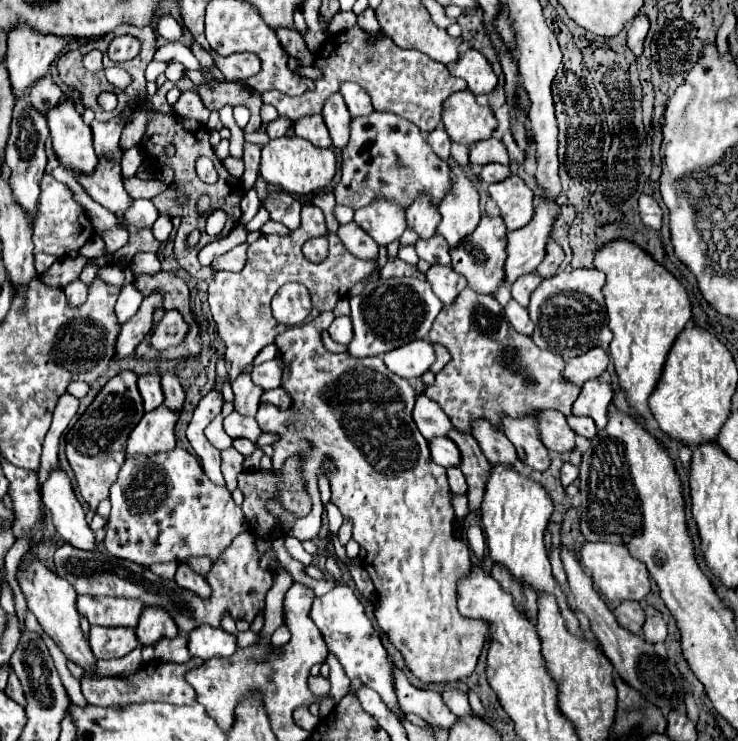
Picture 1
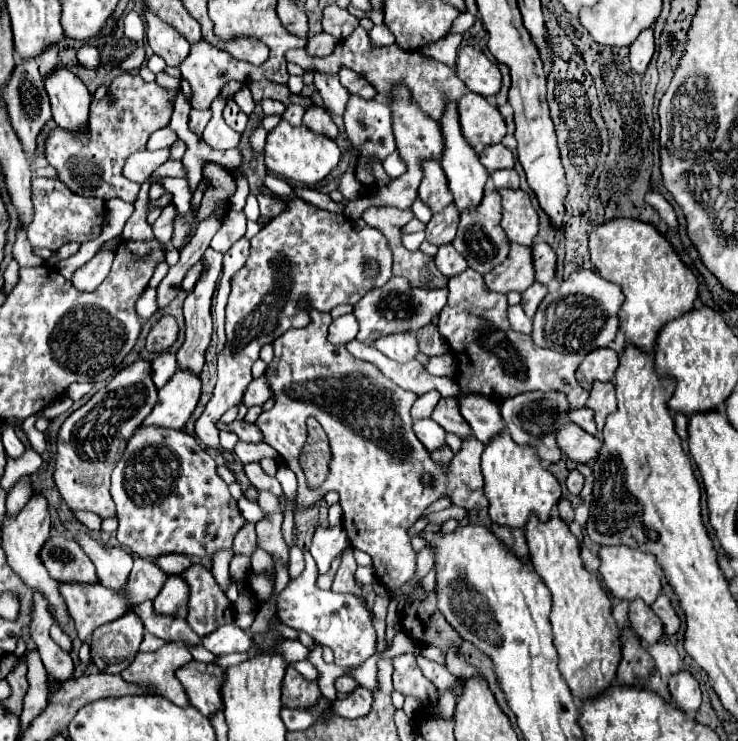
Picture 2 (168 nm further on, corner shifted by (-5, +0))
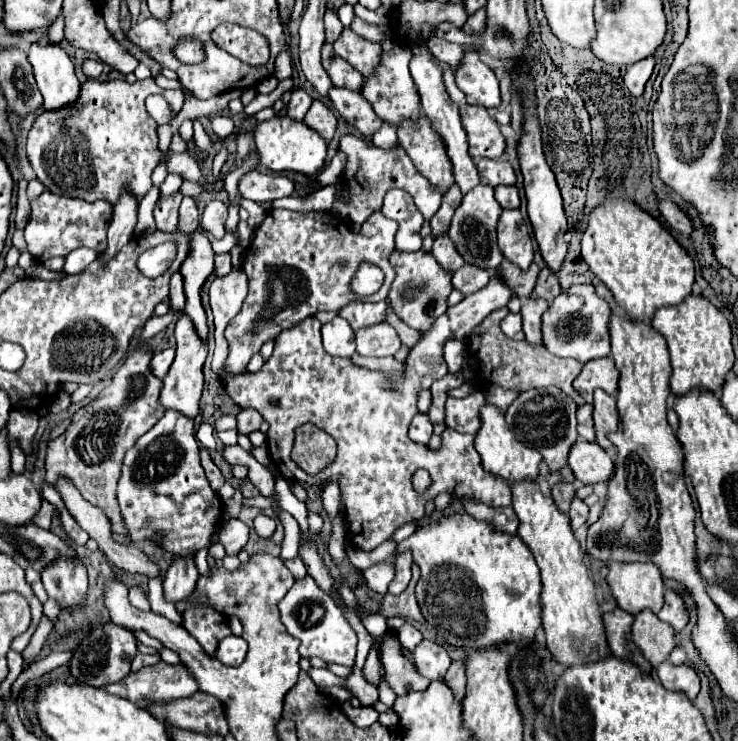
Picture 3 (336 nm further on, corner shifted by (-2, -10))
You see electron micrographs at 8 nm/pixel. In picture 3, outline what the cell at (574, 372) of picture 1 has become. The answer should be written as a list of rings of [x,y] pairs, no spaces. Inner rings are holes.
[[[612,357],[594,359],[594,361],[586,363],[584,369],[580,371],[580,375],[574,379],[574,389],[588,403],[592,403],[592,393],[598,387],[610,395],[614,395],[618,389],[618,369],[614,367]]]

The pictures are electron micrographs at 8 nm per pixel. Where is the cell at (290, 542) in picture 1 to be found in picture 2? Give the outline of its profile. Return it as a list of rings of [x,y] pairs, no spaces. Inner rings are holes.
[[[305,551],[305,569],[303,569],[303,573],[299,577],[291,579],[285,585],[285,589],[279,593],[279,597],[277,597],[277,617],[287,627],[297,629],[297,631],[305,631],[317,643],[331,647],[333,655],[335,655],[335,663],[339,667],[359,667],[361,663],[365,663],[375,653],[375,629],[373,629],[371,617],[369,617],[365,605],[357,597],[353,597],[353,595],[339,595],[339,593],[333,593],[333,591],[317,589],[317,575],[319,573],[317,573],[315,559],[311,557],[309,551]]]

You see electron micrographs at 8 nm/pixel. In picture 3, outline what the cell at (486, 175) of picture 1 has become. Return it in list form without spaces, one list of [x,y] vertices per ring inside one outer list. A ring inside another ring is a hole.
[[[516,185],[494,187],[494,193],[496,193],[496,201],[498,201],[504,209],[516,209],[516,207],[520,207],[520,197],[518,197]]]

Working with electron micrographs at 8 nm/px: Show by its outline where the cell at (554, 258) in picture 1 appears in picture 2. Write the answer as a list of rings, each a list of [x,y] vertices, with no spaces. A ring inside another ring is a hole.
[[[537,241],[533,247],[533,267],[535,267],[535,281],[537,283],[551,283],[555,279],[555,253],[545,241]]]

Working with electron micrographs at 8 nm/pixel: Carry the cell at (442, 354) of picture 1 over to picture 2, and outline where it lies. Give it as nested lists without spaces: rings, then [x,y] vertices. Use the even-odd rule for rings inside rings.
[[[425,325],[421,329],[415,331],[417,333],[417,343],[419,343],[419,351],[425,355],[443,355],[449,351],[447,341],[441,337],[439,329],[435,325]]]

